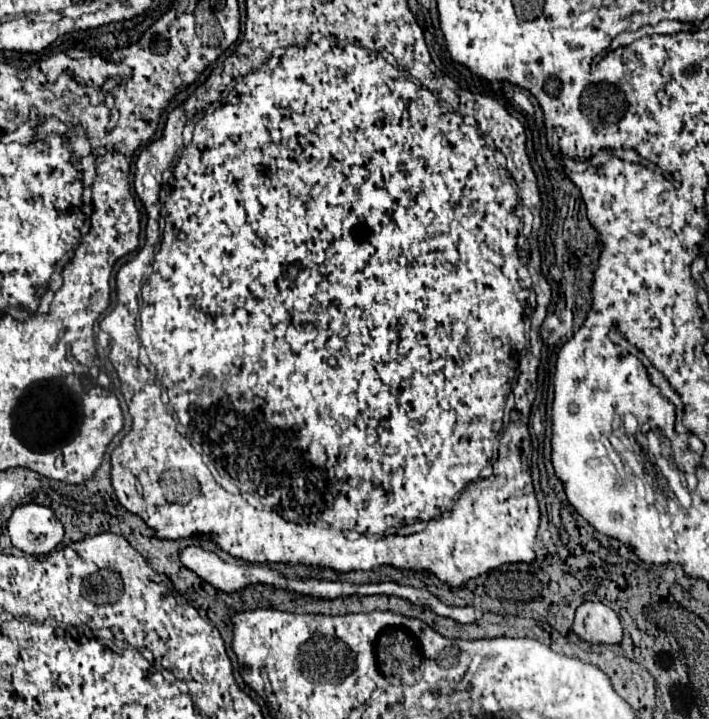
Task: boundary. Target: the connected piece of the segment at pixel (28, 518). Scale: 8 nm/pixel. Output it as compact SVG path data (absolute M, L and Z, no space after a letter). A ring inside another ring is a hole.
M39 504L17 506L13 516L9 518L7 530L9 530L13 546L23 550L25 554L31 554L31 556L49 554L65 536L63 524L55 516L55 512L51 508L39 506ZM31 532L43 534L43 542L33 544L29 540Z

